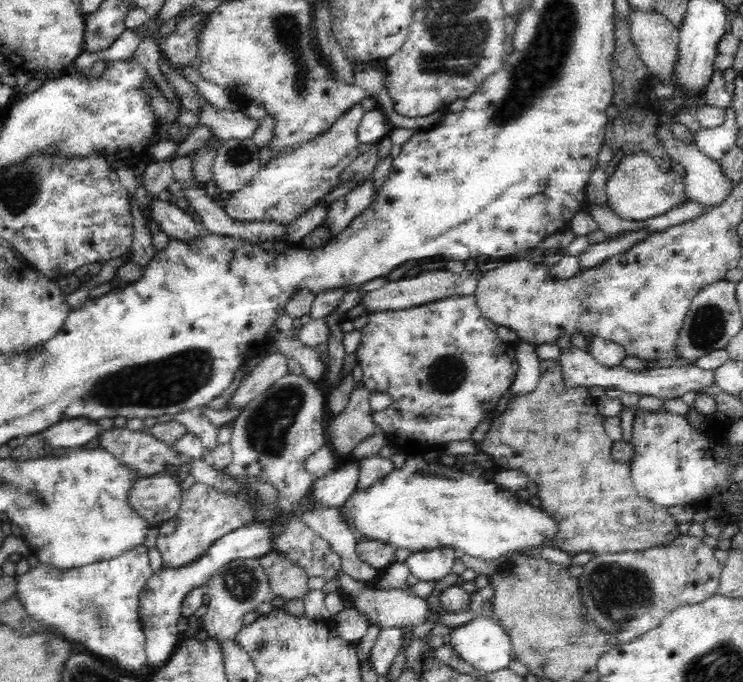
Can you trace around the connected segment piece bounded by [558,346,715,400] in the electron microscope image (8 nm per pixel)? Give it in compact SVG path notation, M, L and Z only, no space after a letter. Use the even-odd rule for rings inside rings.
M574 346L569 350L561 352L558 361L562 369L561 378L564 378L564 381L572 387L603 386L605 389L618 388L620 392L637 392L646 396L650 394L656 398L662 398L662 400L670 400L670 398L681 397L686 392L698 392L704 386L715 384L714 371L700 368L696 364L683 367L658 367L643 371L632 371L622 365L613 367L602 366L595 361L592 353Z

